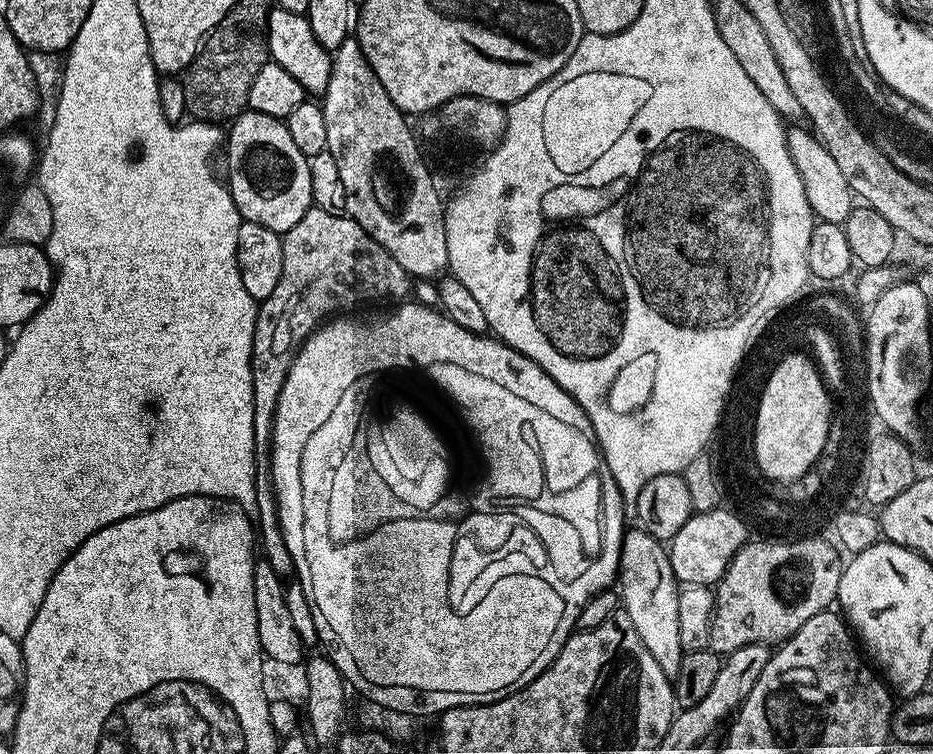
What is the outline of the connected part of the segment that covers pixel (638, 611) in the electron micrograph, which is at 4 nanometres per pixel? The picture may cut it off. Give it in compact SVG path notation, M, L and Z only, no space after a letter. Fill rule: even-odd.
M625 531L622 542L618 573L618 593L622 601L622 611L630 618L630 622L634 622L634 630L638 630L642 646L650 650L650 655L654 657L654 662L658 662L662 674L675 678L685 654L682 633L678 631L680 588L670 566L667 547L648 532L635 531Z

